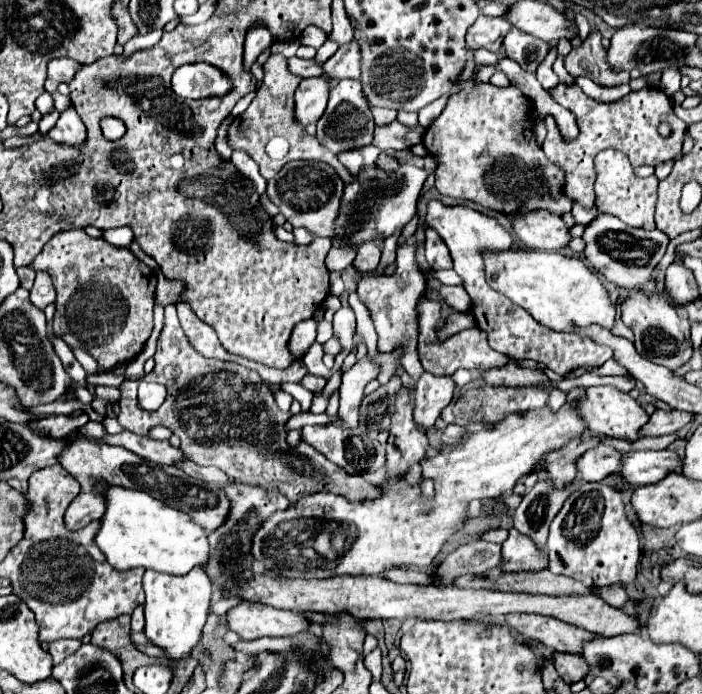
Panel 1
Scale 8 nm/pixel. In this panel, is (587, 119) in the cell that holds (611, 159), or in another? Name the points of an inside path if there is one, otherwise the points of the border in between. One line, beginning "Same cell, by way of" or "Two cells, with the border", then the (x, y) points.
Two cells, with the border (595, 203), (595, 181), (597, 178), (595, 157), (602, 150), (613, 148), (623, 152), (634, 169)

